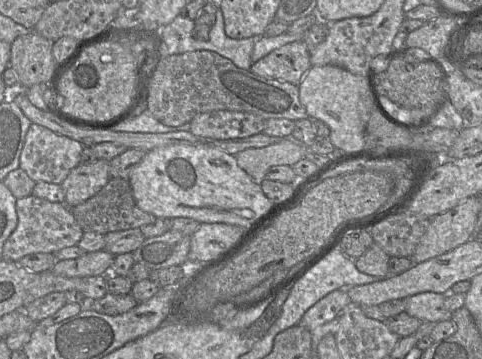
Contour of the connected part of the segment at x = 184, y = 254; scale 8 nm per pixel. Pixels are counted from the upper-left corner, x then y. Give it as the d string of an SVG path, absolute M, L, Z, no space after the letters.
M170 230L161 236L146 239L132 253L134 262L148 270L182 266L188 260L191 236Z

